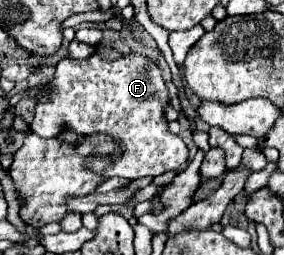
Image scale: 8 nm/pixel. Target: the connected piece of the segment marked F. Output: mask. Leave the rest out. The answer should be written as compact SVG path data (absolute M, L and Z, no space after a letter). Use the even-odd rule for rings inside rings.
M97 49L95 55L83 61L75 59L61 59L57 63L55 79L49 81L53 93L51 99L45 103L37 103L35 119L29 125L31 131L39 137L55 137L63 127L83 133L83 135L111 135L117 145L121 145L121 153L109 161L109 157L89 157L89 169L97 169L101 177L125 177L125 179L137 179L145 175L161 175L165 171L177 171L189 161L189 149L183 143L179 135L169 133L167 121L163 119L161 105L169 99L167 87L163 83L161 71L155 65L155 61L145 59L141 55L125 55L121 57L113 49Z

